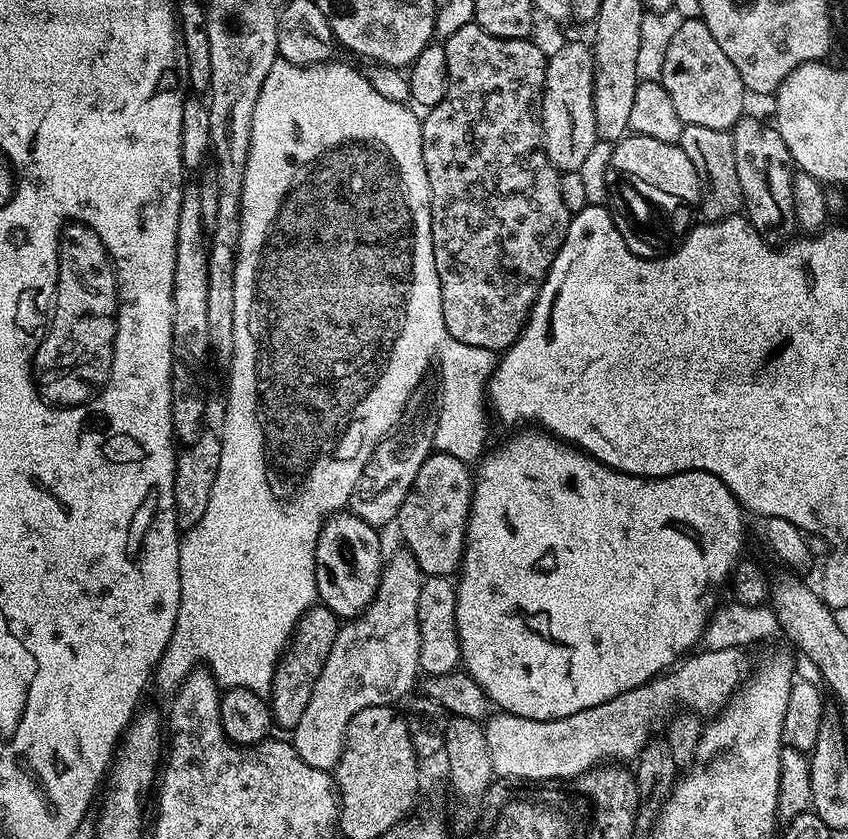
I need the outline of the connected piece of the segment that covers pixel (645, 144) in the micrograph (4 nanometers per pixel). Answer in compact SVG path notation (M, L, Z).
M635 134L625 135L623 138L615 141L613 148L616 149L612 152L612 159L610 159L606 170L626 172L632 178L632 188L626 188L626 190L634 190L636 196L642 196L642 200L644 200L644 204L648 208L648 216L644 220L640 220L630 206L610 206L612 217L622 234L622 238L626 242L626 246L635 256L640 256L640 238L644 242L648 242L648 238L652 238L652 230L654 230L654 232L660 234L667 252L673 252L674 249L680 247L680 243L683 242L685 236L670 230L670 228L666 228L662 220L670 220L668 212L698 212L700 206L700 183L698 182L698 174L694 174L694 166L690 163L690 158L686 158L686 154L679 144L658 142L658 138L646 138L645 136L637 136Z

